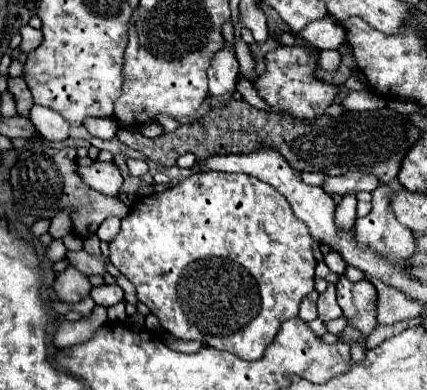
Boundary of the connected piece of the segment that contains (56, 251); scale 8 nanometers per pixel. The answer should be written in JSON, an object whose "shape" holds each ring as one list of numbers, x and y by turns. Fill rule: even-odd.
{"shape":[[54,239,52,243,50,243,50,247,46,249,46,257,50,259,50,261,60,261,64,255,66,255,66,247,64,247,64,241,62,239]]}

